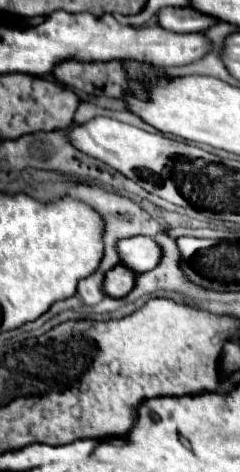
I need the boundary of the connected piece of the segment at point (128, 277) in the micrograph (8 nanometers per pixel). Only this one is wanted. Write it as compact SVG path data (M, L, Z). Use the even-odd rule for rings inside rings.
M117 264L117 268L109 270L109 276L105 278L105 292L113 298L123 298L133 290L135 278L137 272L133 272L125 264Z

